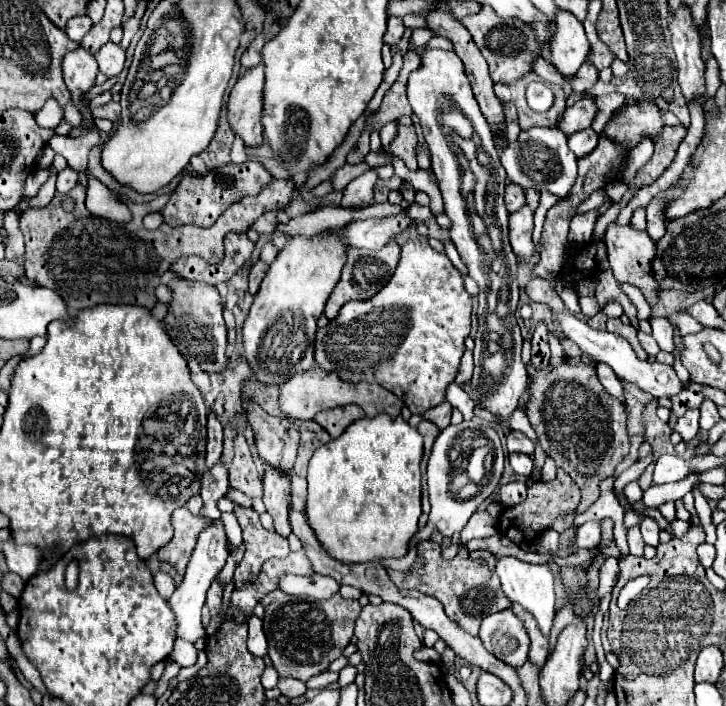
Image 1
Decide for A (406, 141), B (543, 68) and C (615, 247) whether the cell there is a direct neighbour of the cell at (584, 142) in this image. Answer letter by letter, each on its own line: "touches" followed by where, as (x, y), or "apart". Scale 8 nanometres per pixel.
A: apart
B: apart
C: apart

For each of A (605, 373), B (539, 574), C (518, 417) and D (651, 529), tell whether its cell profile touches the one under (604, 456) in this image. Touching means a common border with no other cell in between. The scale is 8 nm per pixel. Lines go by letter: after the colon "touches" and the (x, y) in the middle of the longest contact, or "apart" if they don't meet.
A: touches (605, 389)
B: apart
C: touches (532, 426)
D: apart

